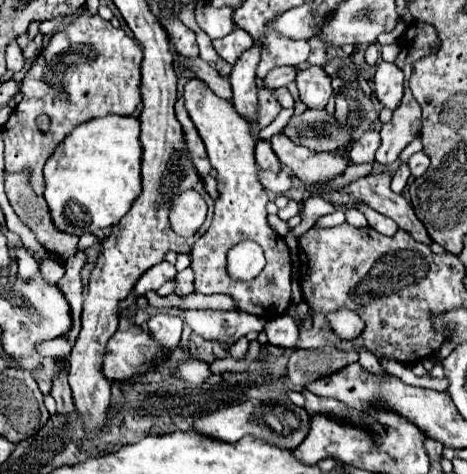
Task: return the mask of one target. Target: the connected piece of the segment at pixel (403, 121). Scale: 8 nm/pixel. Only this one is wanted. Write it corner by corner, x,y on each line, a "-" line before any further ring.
408,83
404,85
404,99
400,107
394,111
392,119
382,125
382,145
376,151
376,161
380,165
390,165
398,159
402,149
420,135
420,107
418,101
412,97

